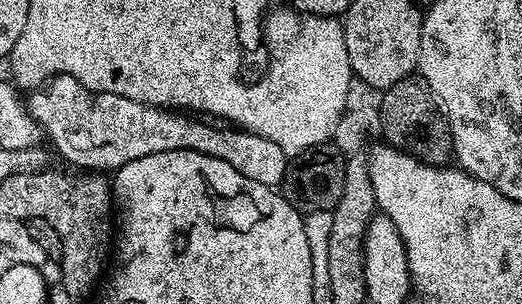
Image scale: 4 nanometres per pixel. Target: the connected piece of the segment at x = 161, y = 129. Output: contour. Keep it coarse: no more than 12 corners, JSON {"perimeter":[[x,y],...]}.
{"perimeter":[[54,75],[31,117],[69,163],[113,173],[194,151],[280,188],[275,141]]}

